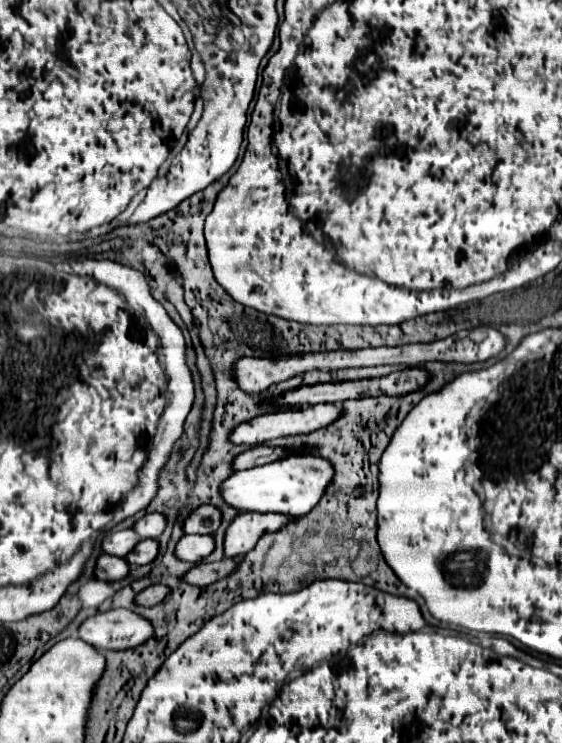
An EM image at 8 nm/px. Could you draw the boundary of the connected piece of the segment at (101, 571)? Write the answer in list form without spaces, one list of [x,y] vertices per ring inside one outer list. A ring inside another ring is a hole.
[[[101,555],[95,563],[95,577],[101,581],[119,581],[127,575],[129,565],[123,557],[113,555]]]

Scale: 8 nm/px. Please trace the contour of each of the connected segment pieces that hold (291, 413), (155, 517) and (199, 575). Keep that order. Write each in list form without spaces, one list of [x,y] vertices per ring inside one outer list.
[[[323,403],[323,405],[307,405],[301,409],[289,409],[289,411],[273,411],[273,413],[263,413],[257,415],[251,421],[245,421],[241,425],[235,425],[229,433],[229,441],[233,445],[263,445],[269,443],[277,437],[287,437],[287,435],[297,435],[297,433],[311,433],[319,427],[329,425],[341,415],[341,403]]]
[[[147,513],[135,521],[133,531],[139,539],[157,539],[165,529],[165,517],[161,513]]]
[[[243,557],[223,559],[217,563],[199,563],[183,575],[183,581],[189,585],[195,585],[195,587],[207,587],[207,585],[215,583],[217,579],[223,579],[225,575],[229,575],[241,559]]]

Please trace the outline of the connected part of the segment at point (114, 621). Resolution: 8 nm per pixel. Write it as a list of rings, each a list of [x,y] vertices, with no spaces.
[[[111,609],[85,619],[79,625],[79,639],[99,651],[131,649],[147,641],[153,633],[151,623],[131,609]]]

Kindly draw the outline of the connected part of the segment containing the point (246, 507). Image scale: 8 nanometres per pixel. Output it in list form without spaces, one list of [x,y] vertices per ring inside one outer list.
[[[295,455],[287,459],[277,459],[269,465],[233,473],[229,479],[225,479],[225,485],[221,485],[221,497],[237,511],[283,513],[289,517],[301,517],[319,503],[331,479],[333,469],[329,461],[313,455]]]

